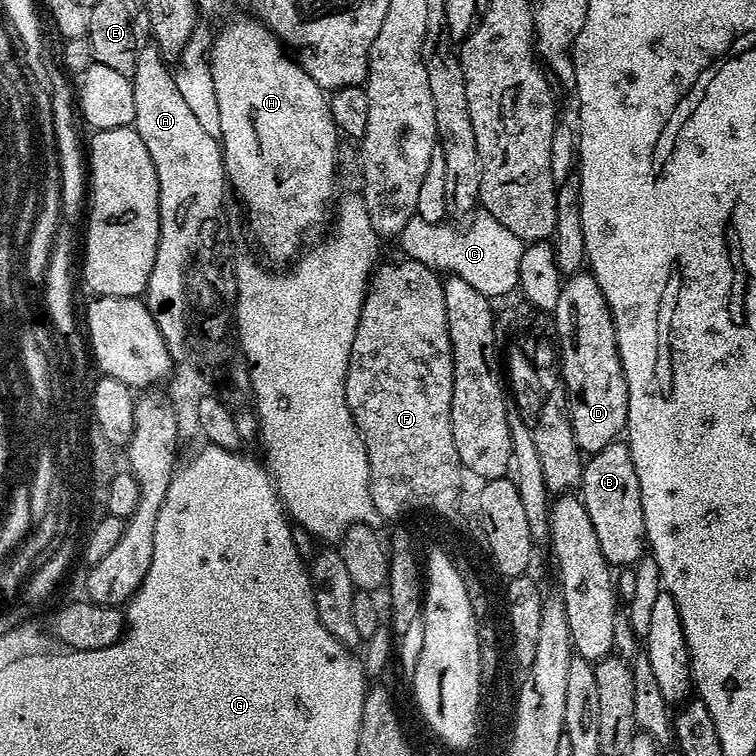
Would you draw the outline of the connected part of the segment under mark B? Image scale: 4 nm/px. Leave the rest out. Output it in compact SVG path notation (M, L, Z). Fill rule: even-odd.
M614 442L602 450L591 453L585 463L584 473L580 479L578 495L586 506L586 514L590 514L590 522L594 526L594 534L598 534L598 546L602 546L602 558L613 569L619 570L627 566L634 566L645 555L646 522L642 512L642 486L638 484L638 470L634 468L634 458L630 454L627 443Z

